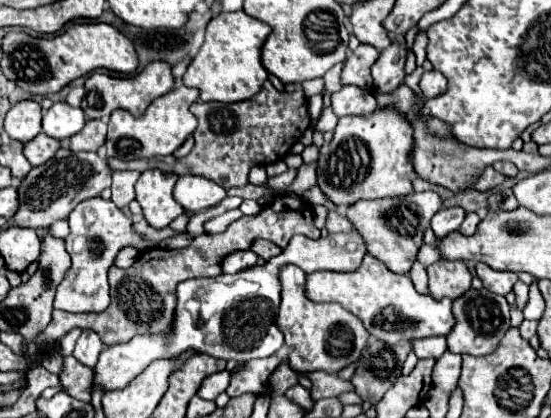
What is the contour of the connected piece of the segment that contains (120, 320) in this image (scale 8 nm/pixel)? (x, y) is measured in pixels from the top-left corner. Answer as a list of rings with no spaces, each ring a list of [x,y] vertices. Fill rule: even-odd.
[[[275,195],[271,205],[263,207],[257,215],[243,215],[241,219],[233,221],[227,231],[219,235],[209,235],[203,233],[191,241],[189,247],[185,249],[163,249],[163,247],[153,247],[151,251],[145,251],[147,257],[143,259],[145,267],[133,265],[131,269],[119,269],[111,267],[109,269],[109,283],[111,283],[111,305],[103,313],[67,313],[53,309],[53,319],[45,327],[41,335],[41,349],[49,341],[61,339],[69,329],[81,327],[81,329],[93,329],[99,333],[101,341],[105,345],[115,345],[115,343],[125,343],[133,339],[135,335],[141,333],[153,333],[153,331],[165,331],[169,329],[169,323],[173,319],[173,307],[175,307],[175,287],[179,281],[193,279],[193,277],[213,277],[221,273],[221,259],[237,249],[249,249],[253,239],[269,239],[281,249],[287,247],[289,239],[301,233],[305,237],[319,237],[319,229],[313,225],[313,211],[307,201],[295,195]],[[159,305],[159,311],[153,307]],[[133,313],[133,315],[131,315]],[[141,313],[147,313],[149,317],[137,317]]]

